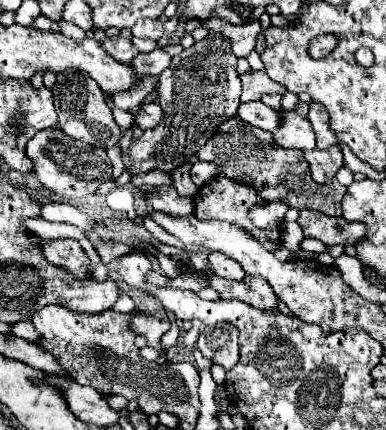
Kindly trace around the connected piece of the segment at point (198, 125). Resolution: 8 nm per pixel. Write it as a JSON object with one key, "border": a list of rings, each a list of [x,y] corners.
{"border":[[[208,31],[204,39],[194,41],[192,47],[172,57],[170,67],[160,73],[156,87],[158,103],[164,111],[160,123],[144,131],[144,135],[130,145],[128,155],[122,155],[126,167],[132,169],[134,175],[150,169],[174,171],[174,167],[190,161],[194,151],[198,151],[226,119],[236,115],[240,105],[236,61],[238,57],[232,53],[232,41],[216,31]]]}

